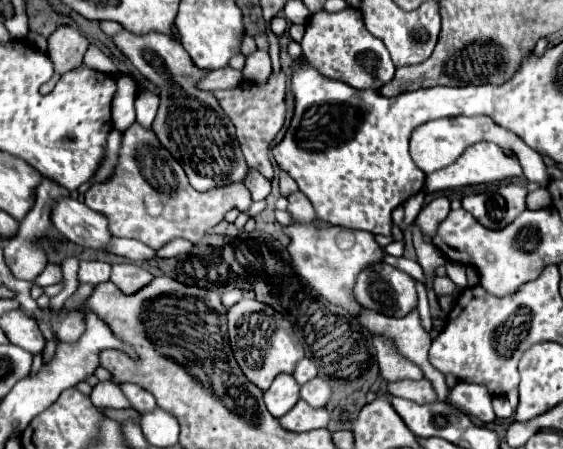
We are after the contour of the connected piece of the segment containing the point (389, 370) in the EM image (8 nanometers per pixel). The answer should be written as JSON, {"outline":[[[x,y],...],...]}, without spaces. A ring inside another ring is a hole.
{"outline":[[[372,335],[372,340],[376,348],[380,374],[384,380],[398,382],[398,380],[406,380],[406,378],[408,380],[422,380],[424,378],[422,370],[416,364],[398,356],[392,342],[386,342],[386,338],[378,338],[374,335]]]}

